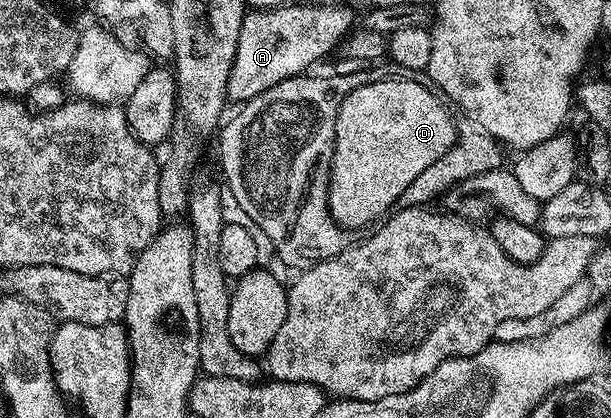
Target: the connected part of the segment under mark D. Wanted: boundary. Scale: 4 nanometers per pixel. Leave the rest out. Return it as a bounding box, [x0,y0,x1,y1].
[327,79,459,228]

